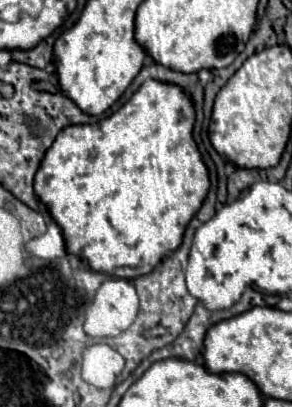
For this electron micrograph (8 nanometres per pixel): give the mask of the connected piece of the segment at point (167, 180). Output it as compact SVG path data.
M146 81L132 99L108 119L96 125L62 129L34 175L34 193L62 229L66 251L78 259L86 257L92 271L122 279L150 273L166 253L176 251L188 221L200 209L210 187L208 169L192 139L192 127L192 99L180 87Z

